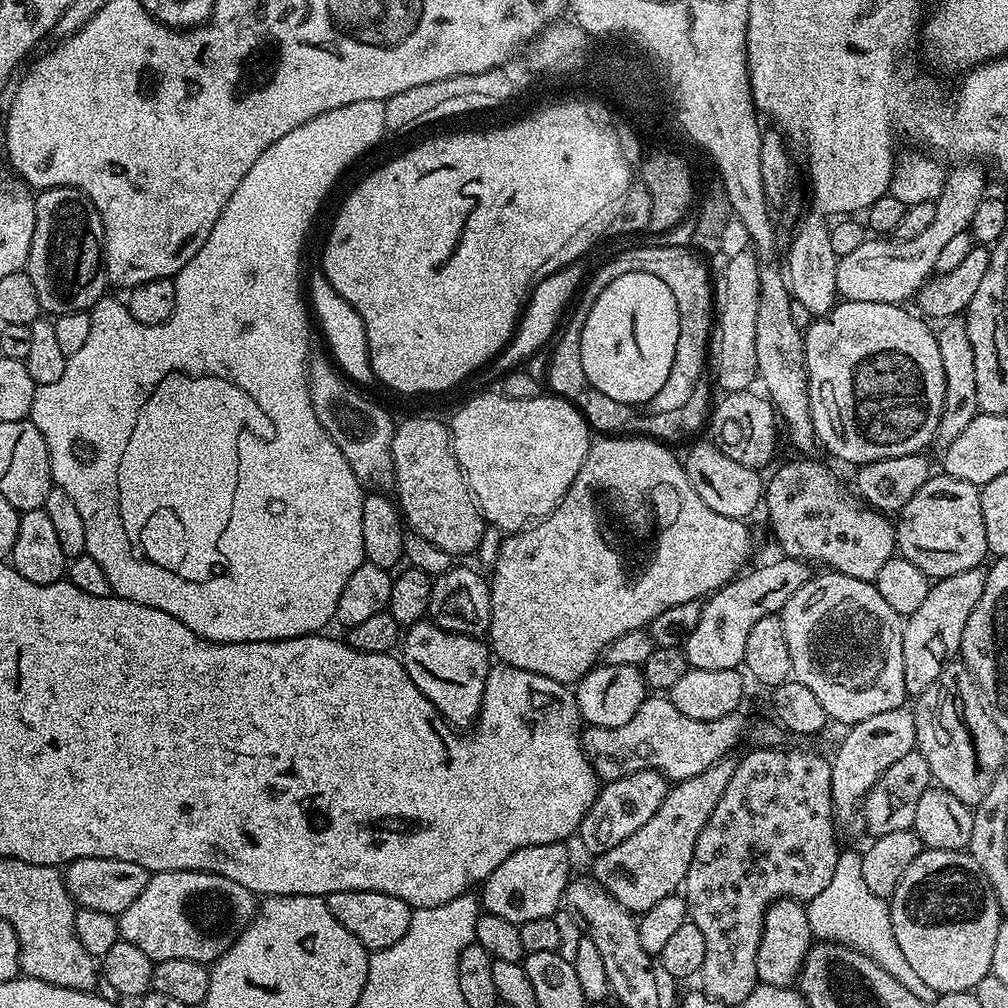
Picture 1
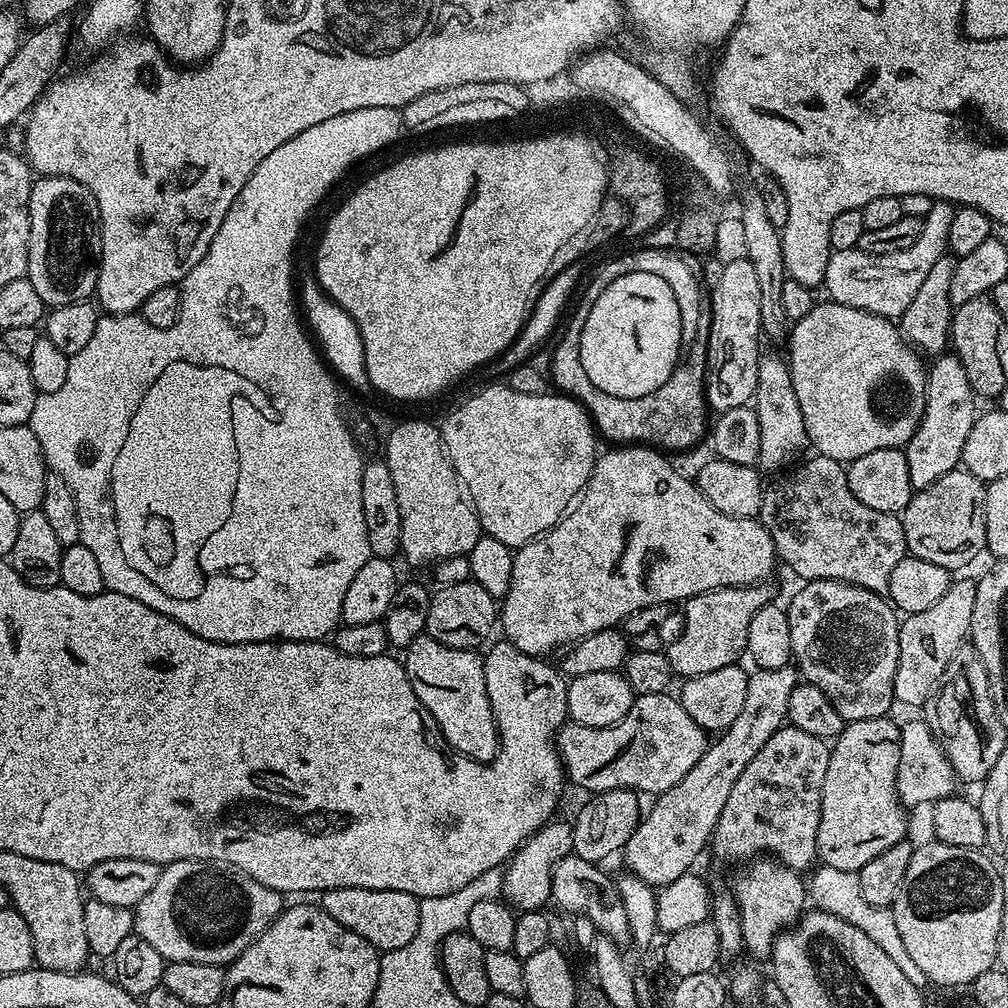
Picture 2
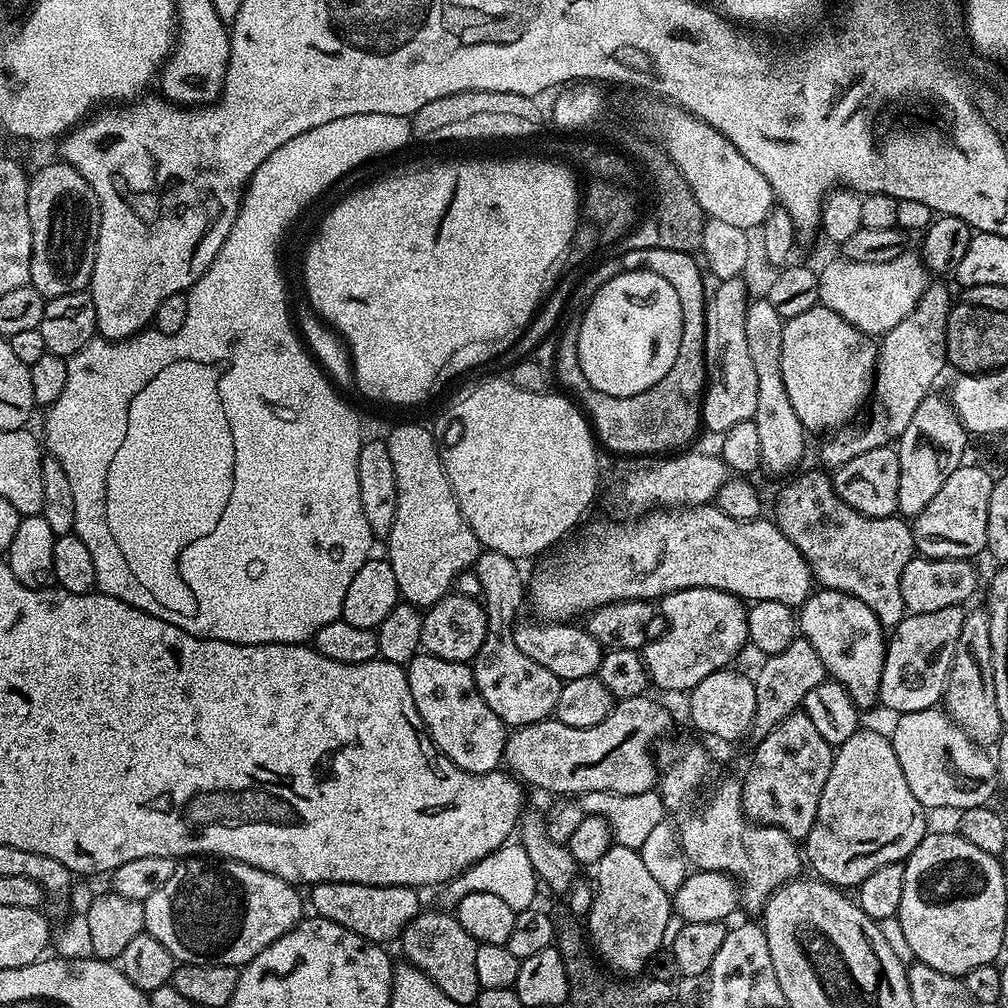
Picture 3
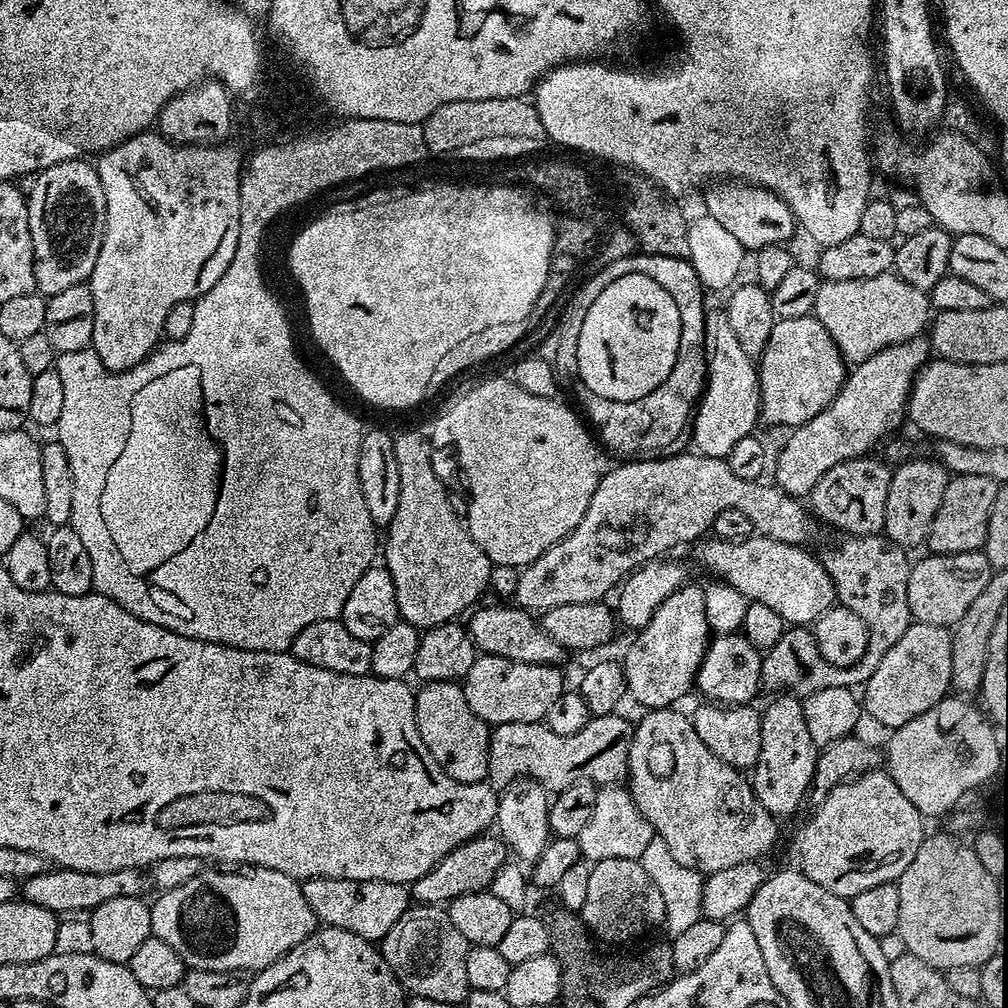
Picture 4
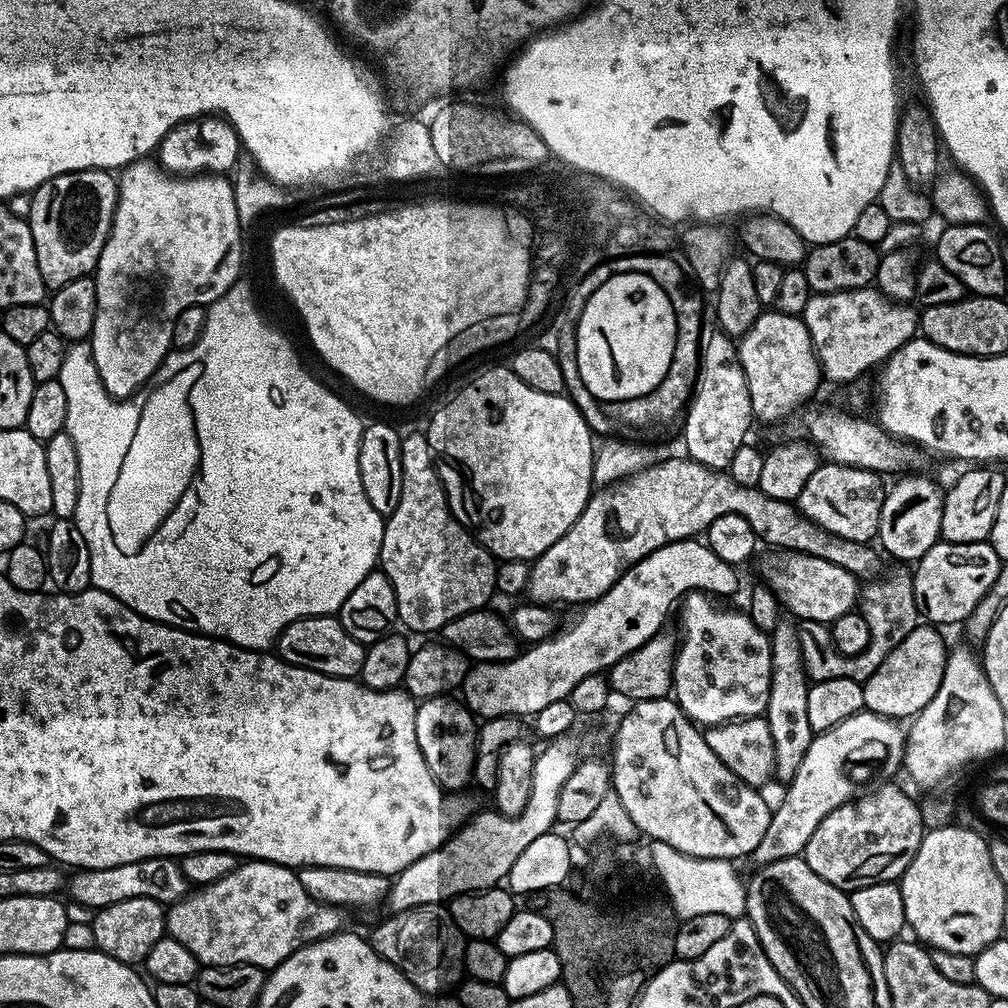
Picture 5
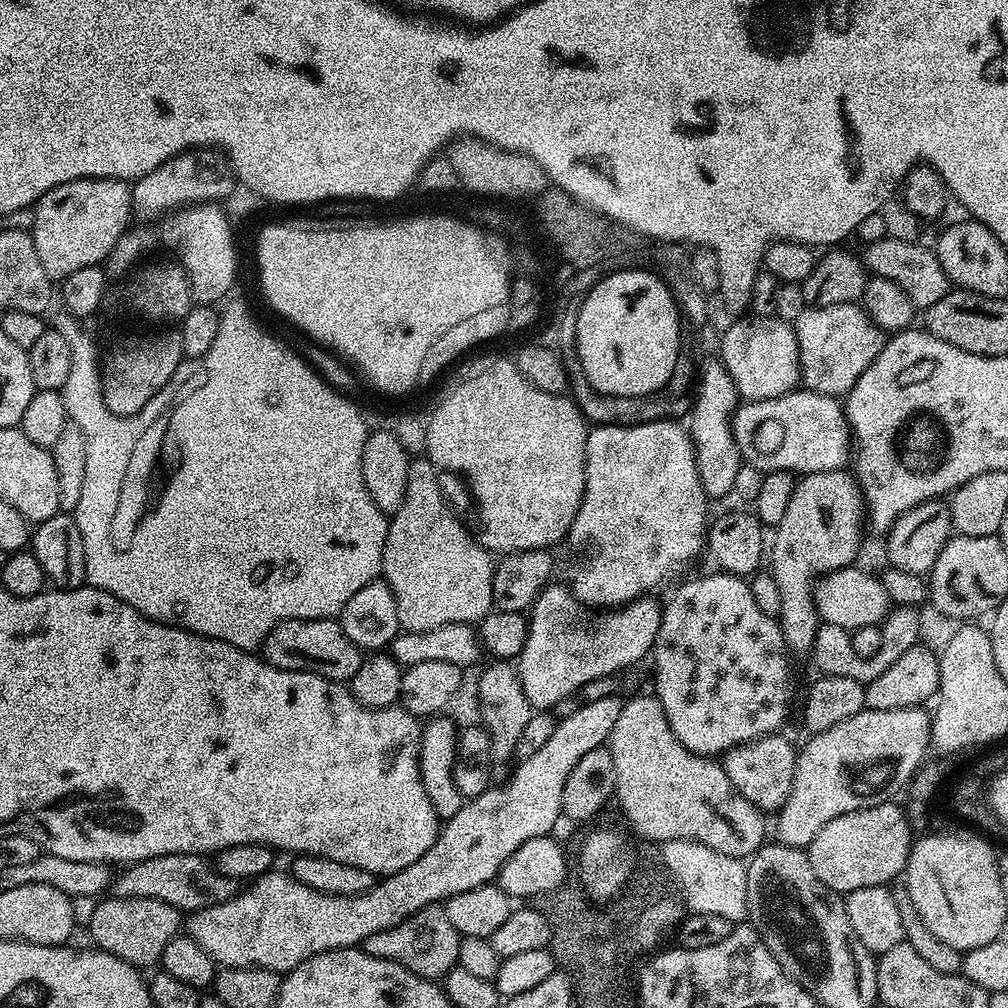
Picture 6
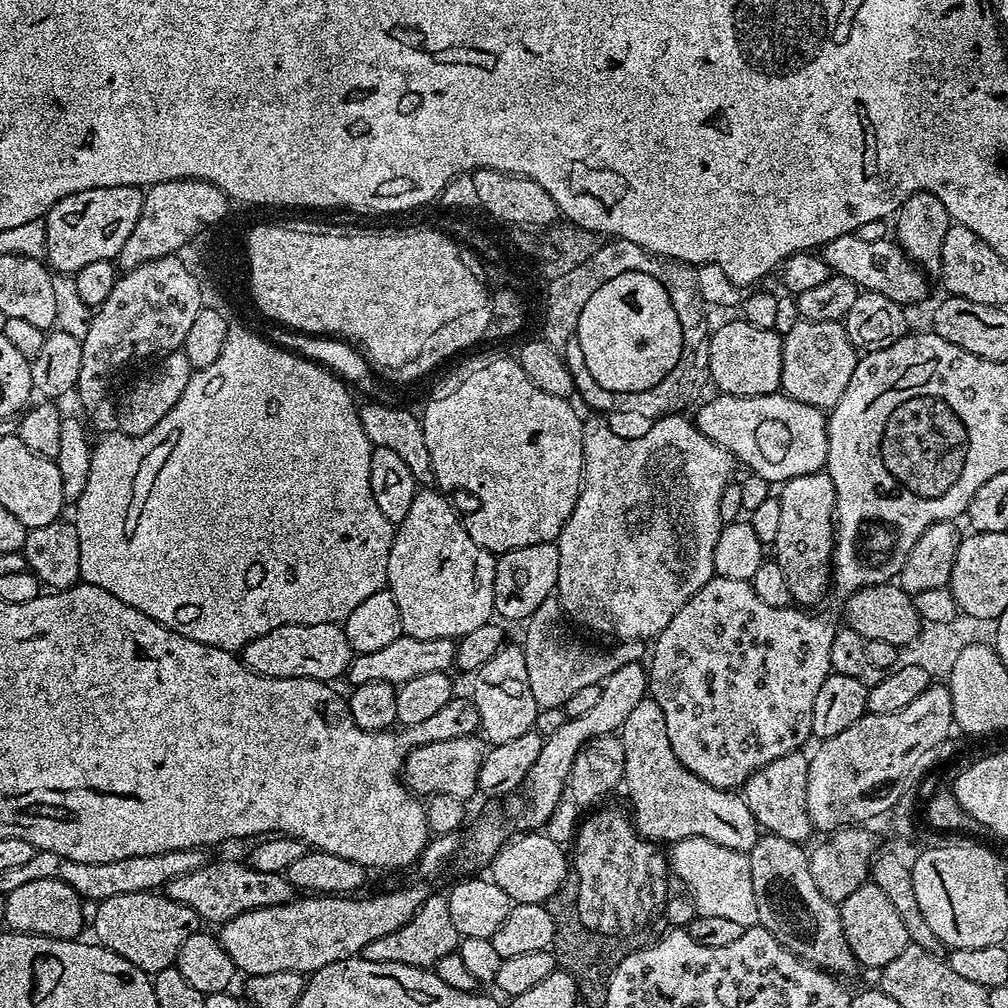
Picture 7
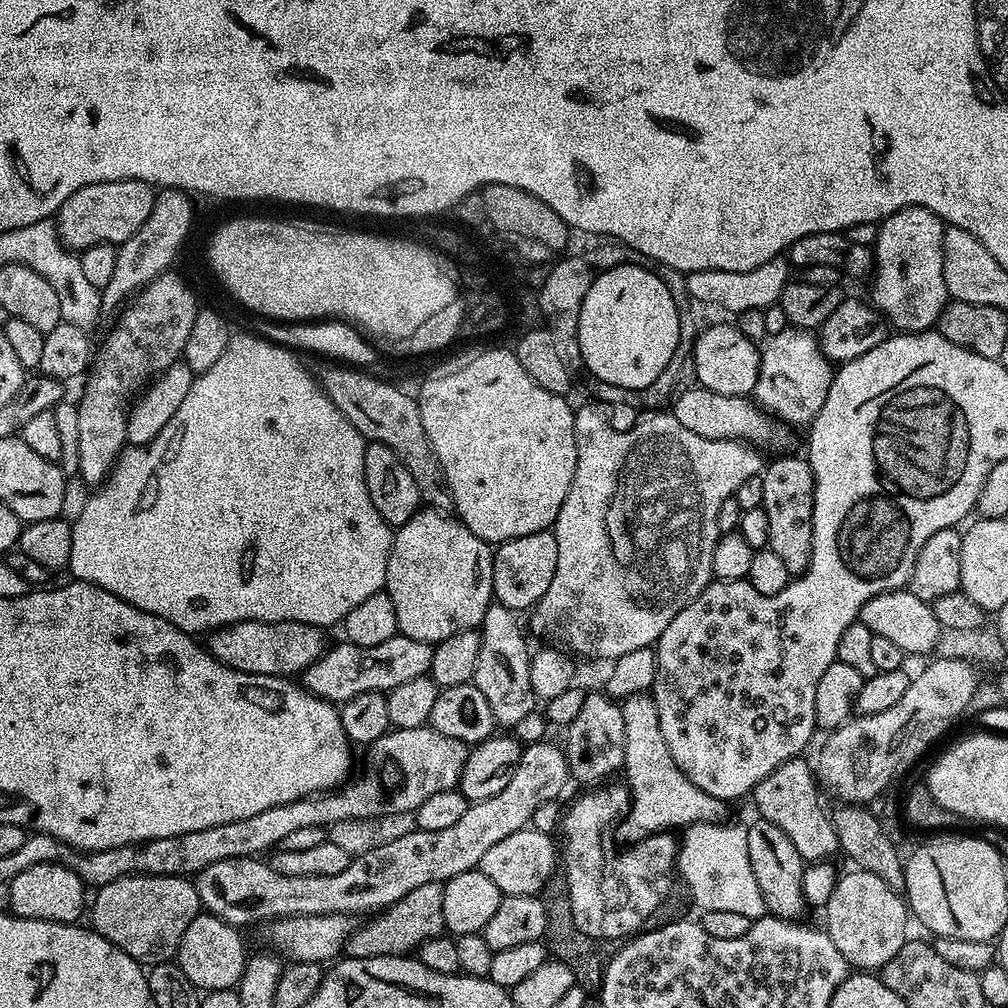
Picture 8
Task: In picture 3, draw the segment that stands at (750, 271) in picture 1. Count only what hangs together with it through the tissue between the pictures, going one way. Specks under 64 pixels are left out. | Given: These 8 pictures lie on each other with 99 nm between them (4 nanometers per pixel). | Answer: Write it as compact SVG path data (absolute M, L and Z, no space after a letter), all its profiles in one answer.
M740 276L719 281L712 294L707 297L705 310L705 370L707 372L707 387L704 390L704 411L702 424L705 429L723 434L737 424L751 420L754 406L758 406L758 377L750 359L750 349L746 343L746 310L750 303L748 288Z

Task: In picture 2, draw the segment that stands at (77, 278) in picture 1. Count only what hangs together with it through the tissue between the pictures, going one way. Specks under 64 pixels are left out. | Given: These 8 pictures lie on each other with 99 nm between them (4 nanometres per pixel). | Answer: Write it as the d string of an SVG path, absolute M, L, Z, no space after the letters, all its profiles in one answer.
M40 176L30 190L30 242L27 279L45 306L57 308L93 295L100 269L100 211L82 182L65 176Z

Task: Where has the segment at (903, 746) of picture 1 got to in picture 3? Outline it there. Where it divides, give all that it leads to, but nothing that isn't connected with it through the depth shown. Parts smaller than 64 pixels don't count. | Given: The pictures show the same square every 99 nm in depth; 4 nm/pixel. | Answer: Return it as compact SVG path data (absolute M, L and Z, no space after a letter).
M857 730L835 749L830 778L826 778L814 826L810 826L808 839L802 844L807 867L809 864L816 871L813 873L825 884L841 890L855 889L874 870L878 870L878 866L899 864L907 860L914 846L922 842L930 828L924 817L927 816L926 810L917 804L910 786L906 786L906 774L902 774L902 766L898 766L898 754L894 754L891 739L885 733L883 736L880 732L864 731Z

